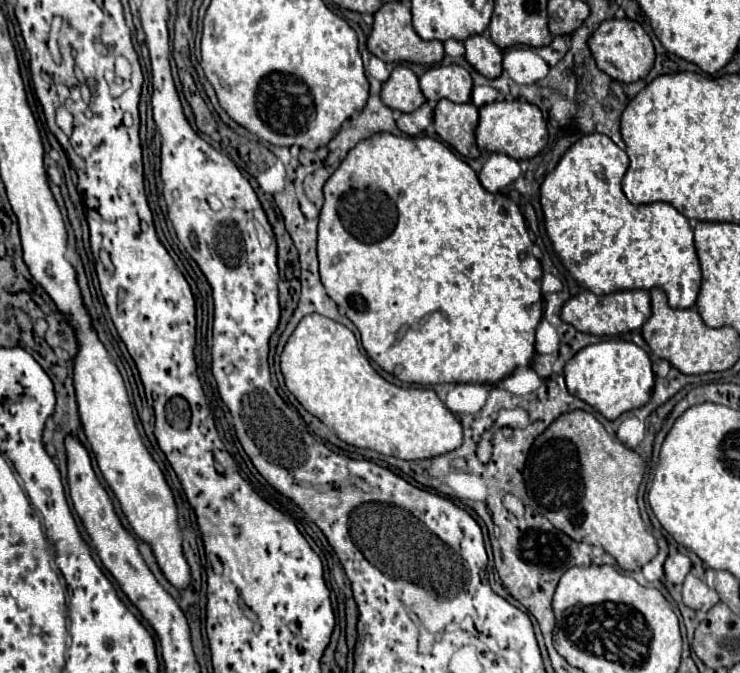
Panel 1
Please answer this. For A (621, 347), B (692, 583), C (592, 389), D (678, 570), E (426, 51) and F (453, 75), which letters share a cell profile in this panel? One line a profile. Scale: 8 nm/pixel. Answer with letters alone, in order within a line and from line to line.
A C
B
D
E
F

